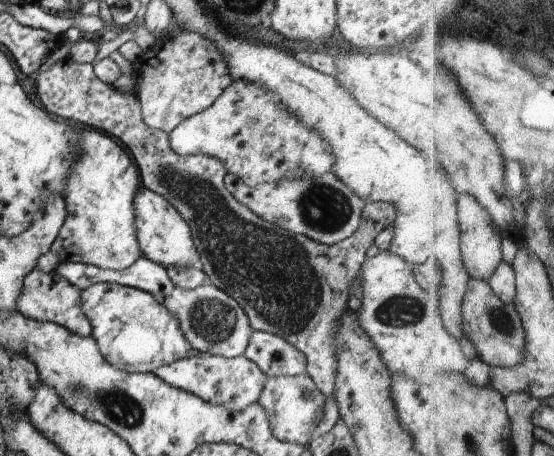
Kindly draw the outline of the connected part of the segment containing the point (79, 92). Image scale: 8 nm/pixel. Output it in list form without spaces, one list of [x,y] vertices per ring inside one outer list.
[[[69,58],[59,60],[49,70],[39,71],[36,82],[38,96],[51,114],[73,120],[77,124],[93,126],[98,131],[111,135],[127,149],[138,168],[141,184],[160,194],[190,226],[194,247],[200,256],[207,281],[235,299],[248,316],[251,329],[267,331],[298,348],[307,358],[307,374],[317,388],[325,397],[331,395],[334,398],[336,362],[340,353],[337,331],[342,316],[350,310],[350,284],[357,278],[367,259],[367,250],[374,244],[378,234],[389,227],[397,216],[396,207],[384,200],[368,202],[362,210],[359,228],[349,238],[329,246],[318,243],[308,236],[291,233],[277,223],[259,218],[253,211],[238,203],[225,188],[225,177],[229,173],[221,161],[205,155],[181,156],[173,152],[169,135],[150,127],[143,120],[136,91],[120,91],[117,87],[102,82],[93,73],[92,63],[75,64]]]

